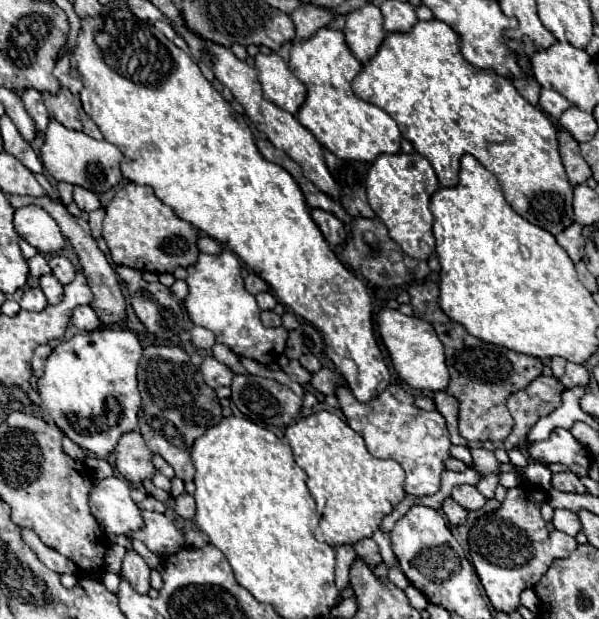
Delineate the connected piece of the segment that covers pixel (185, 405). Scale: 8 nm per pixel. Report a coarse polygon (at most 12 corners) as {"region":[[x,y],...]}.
{"region":[[181,347],[143,349],[141,435],[185,483],[219,399]]}

